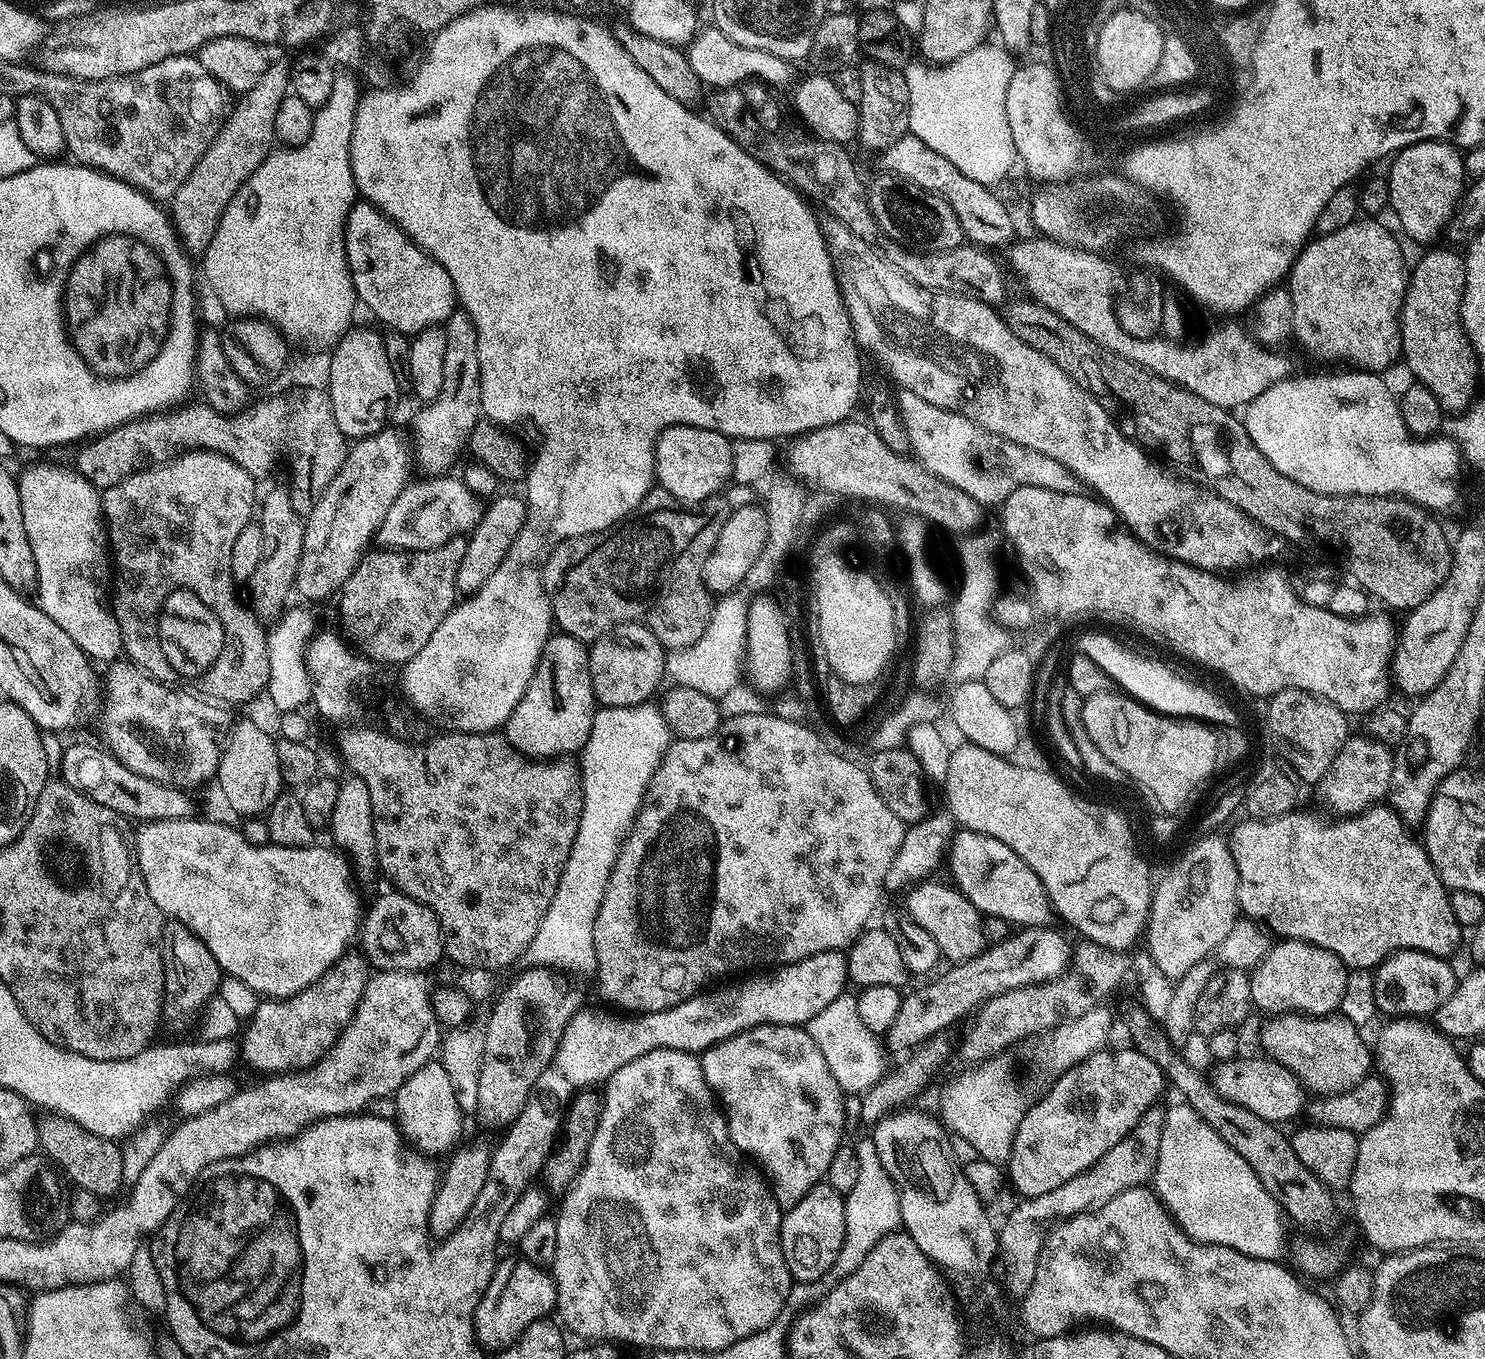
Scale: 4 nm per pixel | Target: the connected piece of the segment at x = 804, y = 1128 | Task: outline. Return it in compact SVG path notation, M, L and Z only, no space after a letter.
M763 1024L745 1032L739 1032L738 1035L731 1036L728 1040L722 1041L721 1044L716 1044L712 1048L705 1050L700 1056L700 1065L706 1074L706 1082L711 1086L713 1093L715 1093L719 1103L722 1105L724 1119L728 1121L730 1138L734 1142L734 1146L740 1152L743 1152L745 1157L755 1161L762 1169L763 1175L770 1181L771 1187L776 1193L776 1201L779 1202L781 1209L787 1210L798 1206L798 1202L802 1198L806 1198L806 1194L810 1194L812 1187L821 1183L827 1177L830 1158L834 1158L834 1154L840 1149L840 1145L845 1139L845 1093L840 1091L834 1074L830 1074L830 1066L826 1066L826 1058L822 1058L822 1050L818 1050L818 1046L814 1046L814 1038L810 1038L807 1027L794 1024Z

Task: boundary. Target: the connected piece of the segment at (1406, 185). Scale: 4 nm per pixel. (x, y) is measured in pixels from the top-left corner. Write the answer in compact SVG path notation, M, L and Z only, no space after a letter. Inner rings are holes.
M1419 140L1416 144L1412 144L1408 148L1404 148L1400 152L1395 153L1394 159L1391 161L1391 163L1392 162L1393 162L1392 169L1390 169L1389 172L1386 172L1386 179L1388 181L1388 185L1390 186L1390 212L1391 212L1391 215L1393 215L1393 214L1396 215L1396 220L1398 223L1400 223L1401 230L1404 231L1405 234L1408 235L1409 238L1412 239L1414 243L1416 243L1416 244L1428 244L1429 243L1428 245L1431 245L1433 242L1436 242L1436 241L1431 242L1431 240L1436 240L1439 238L1439 236L1442 236L1442 233L1445 231L1445 229L1447 229L1448 225L1452 223L1452 217L1455 216L1455 214L1456 214L1456 207L1459 206L1460 198L1464 194L1464 189L1466 187L1466 177L1464 175L1464 158L1463 158L1461 149L1457 148L1455 144L1448 143L1448 141L1446 141L1446 140Z

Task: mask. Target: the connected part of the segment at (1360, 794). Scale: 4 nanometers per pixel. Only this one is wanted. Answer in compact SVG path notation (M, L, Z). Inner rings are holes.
M1353 735L1344 743L1342 750L1338 750L1338 758L1330 762L1330 770L1326 770L1318 785L1325 806L1337 812L1335 815L1340 818L1359 816L1365 809L1377 805L1387 797L1393 780L1394 754L1391 747L1371 737L1361 736Z

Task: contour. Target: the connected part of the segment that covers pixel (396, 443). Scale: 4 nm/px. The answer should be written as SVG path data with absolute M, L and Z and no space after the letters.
M381 430L357 439L349 447L338 474L334 474L314 510L305 519L294 588L308 600L335 597L343 589L356 563L365 555L367 544L373 543L381 522L386 518L386 510L394 506L398 494L409 483L410 454L405 441L403 444L388 431Z

